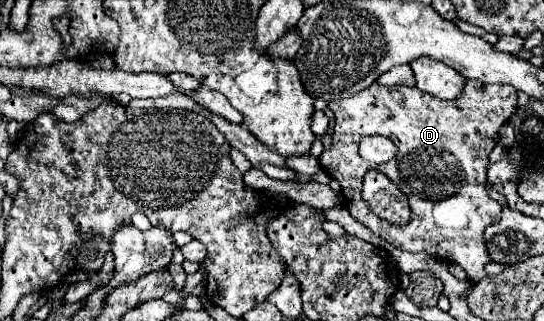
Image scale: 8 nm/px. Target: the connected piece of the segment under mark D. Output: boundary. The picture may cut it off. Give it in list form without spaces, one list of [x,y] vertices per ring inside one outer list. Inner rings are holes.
[[[465,80],[463,94],[455,100],[441,100],[427,92],[421,92],[419,88],[385,88],[377,82],[371,84],[367,90],[329,102],[329,110],[335,114],[335,128],[331,134],[331,148],[323,150],[319,162],[327,170],[329,176],[333,176],[341,184],[341,194],[345,198],[345,208],[349,214],[359,220],[363,226],[367,226],[371,232],[387,240],[399,250],[405,252],[427,252],[431,256],[443,258],[445,262],[457,262],[467,274],[471,282],[479,282],[485,276],[483,266],[489,262],[489,254],[483,242],[483,230],[489,224],[499,222],[501,218],[501,204],[493,200],[487,194],[485,182],[487,182],[487,156],[497,144],[497,132],[499,128],[509,120],[513,114],[513,108],[517,106],[517,90],[509,84],[483,84],[479,80]],[[363,134],[385,134],[389,136],[397,146],[401,146],[401,152],[389,160],[387,164],[371,164],[357,156],[357,142]],[[367,170],[381,170],[387,174],[403,194],[407,194],[413,210],[413,218],[407,226],[393,226],[393,224],[379,224],[379,218],[369,212],[361,198],[361,180]]]

